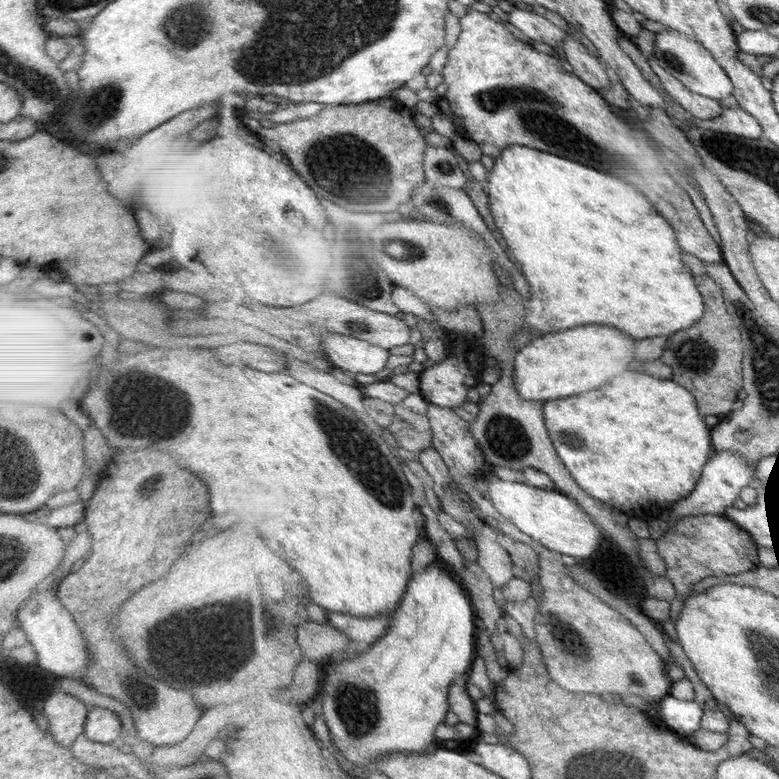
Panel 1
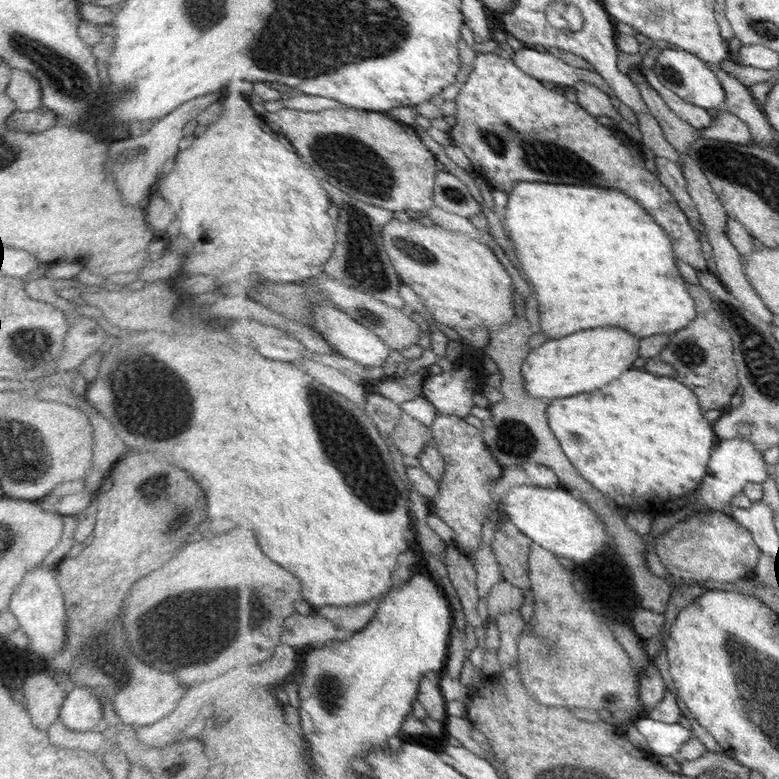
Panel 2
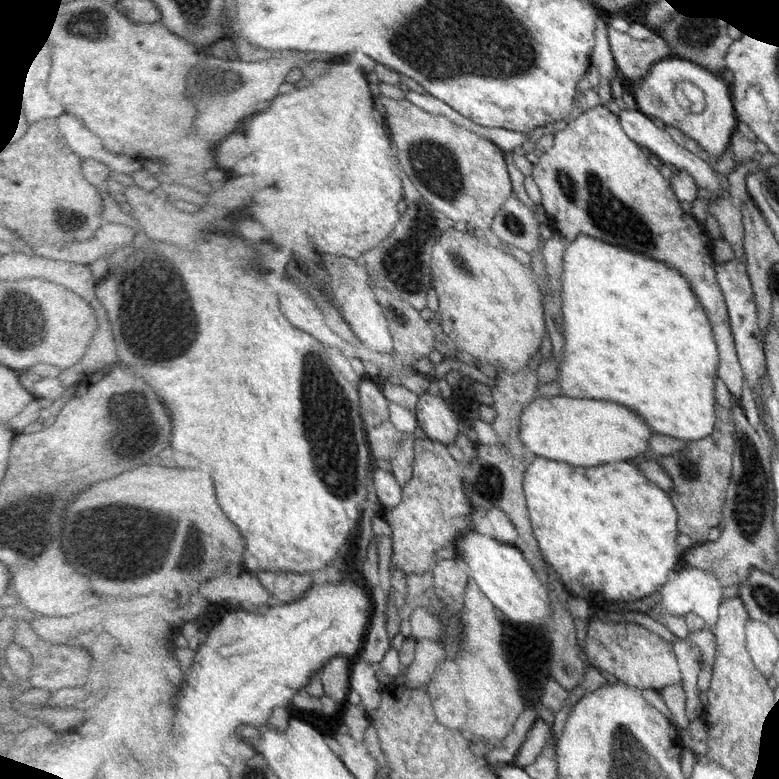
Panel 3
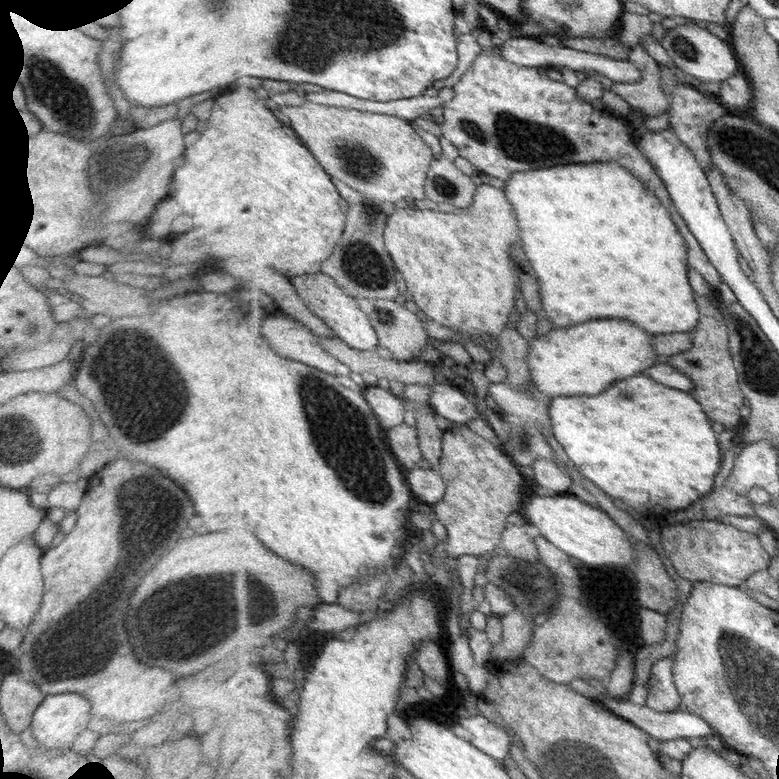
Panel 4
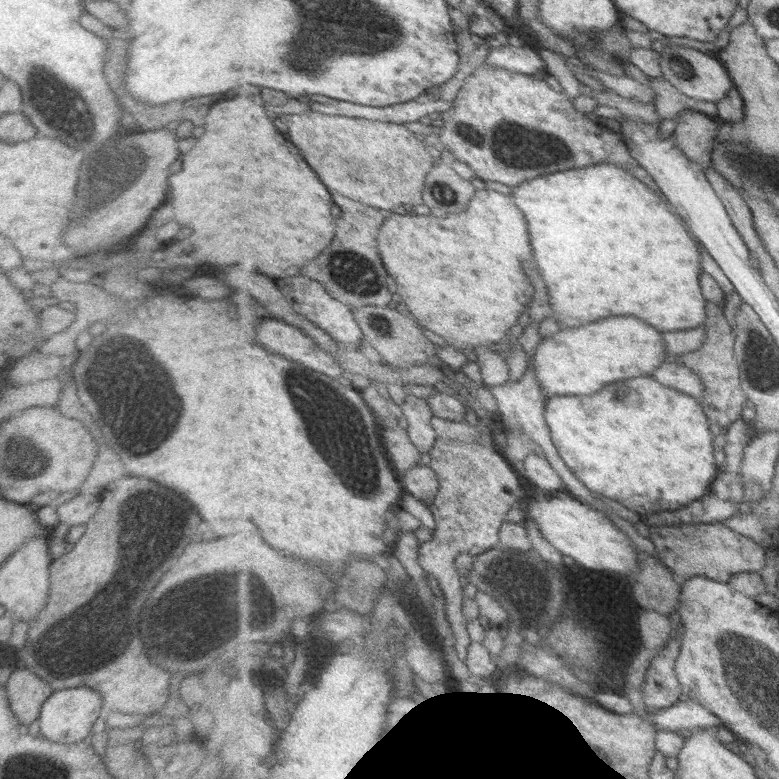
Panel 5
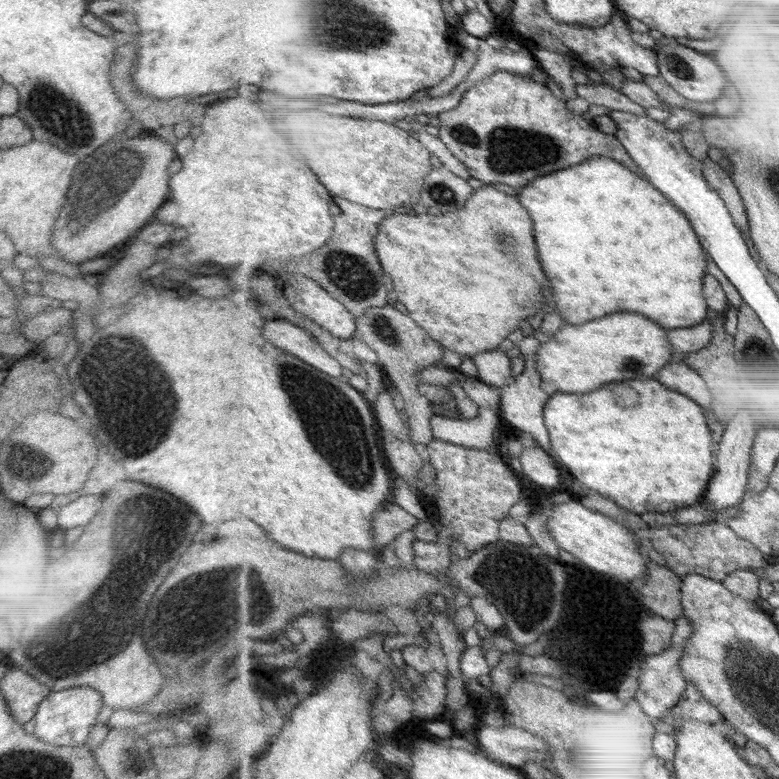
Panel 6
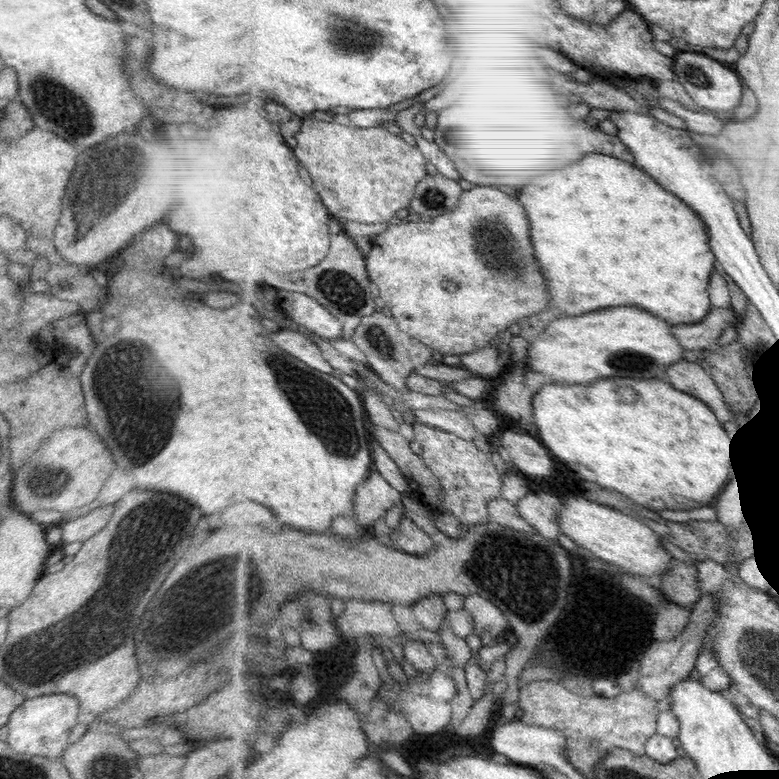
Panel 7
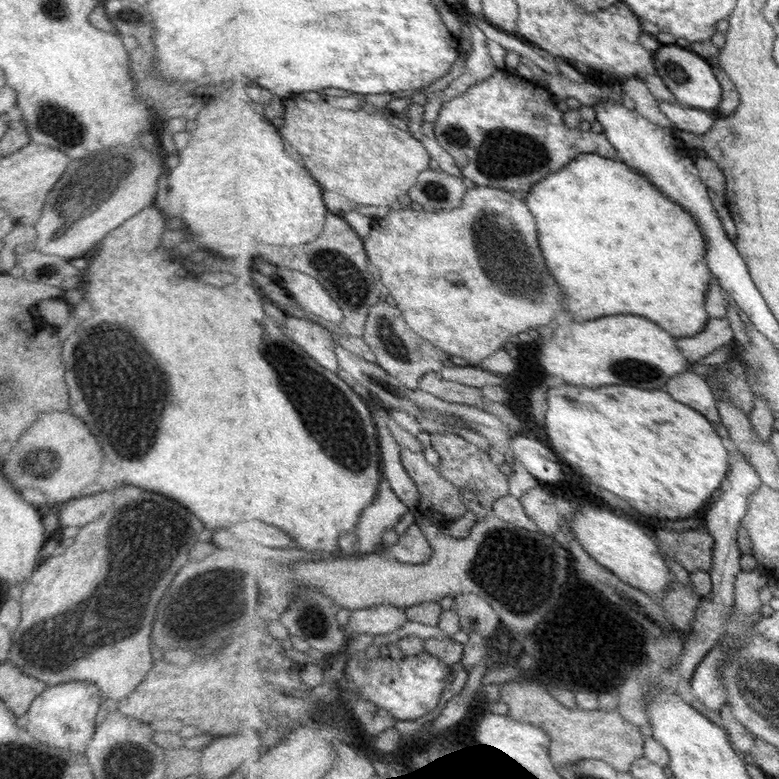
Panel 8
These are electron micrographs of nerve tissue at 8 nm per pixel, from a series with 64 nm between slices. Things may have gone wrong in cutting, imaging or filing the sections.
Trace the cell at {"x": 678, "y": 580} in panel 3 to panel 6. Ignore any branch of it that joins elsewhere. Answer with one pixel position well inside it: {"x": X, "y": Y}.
{"x": 772, "y": 443}

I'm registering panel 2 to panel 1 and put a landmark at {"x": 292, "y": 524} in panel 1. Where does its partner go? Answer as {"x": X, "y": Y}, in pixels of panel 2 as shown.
{"x": 286, "y": 533}

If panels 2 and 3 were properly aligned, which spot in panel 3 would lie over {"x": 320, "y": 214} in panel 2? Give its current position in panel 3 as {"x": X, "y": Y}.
{"x": 389, "y": 204}

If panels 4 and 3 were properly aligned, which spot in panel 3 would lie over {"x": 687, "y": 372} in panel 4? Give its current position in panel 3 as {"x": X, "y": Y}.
{"x": 678, "y": 478}

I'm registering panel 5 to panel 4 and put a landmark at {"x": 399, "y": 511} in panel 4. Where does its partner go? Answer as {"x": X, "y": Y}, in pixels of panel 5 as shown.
{"x": 395, "y": 510}

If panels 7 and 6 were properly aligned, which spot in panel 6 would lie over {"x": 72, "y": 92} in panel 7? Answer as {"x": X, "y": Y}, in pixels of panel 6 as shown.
{"x": 69, "y": 109}

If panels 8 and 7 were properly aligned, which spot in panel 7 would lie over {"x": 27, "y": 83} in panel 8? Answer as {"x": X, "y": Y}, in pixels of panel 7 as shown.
{"x": 24, "y": 66}

